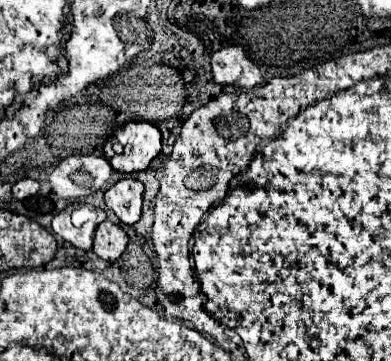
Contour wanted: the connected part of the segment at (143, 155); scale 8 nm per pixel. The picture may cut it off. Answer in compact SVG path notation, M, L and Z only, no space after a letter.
M147 121L123 123L103 145L103 155L115 171L143 171L161 151L161 133Z

